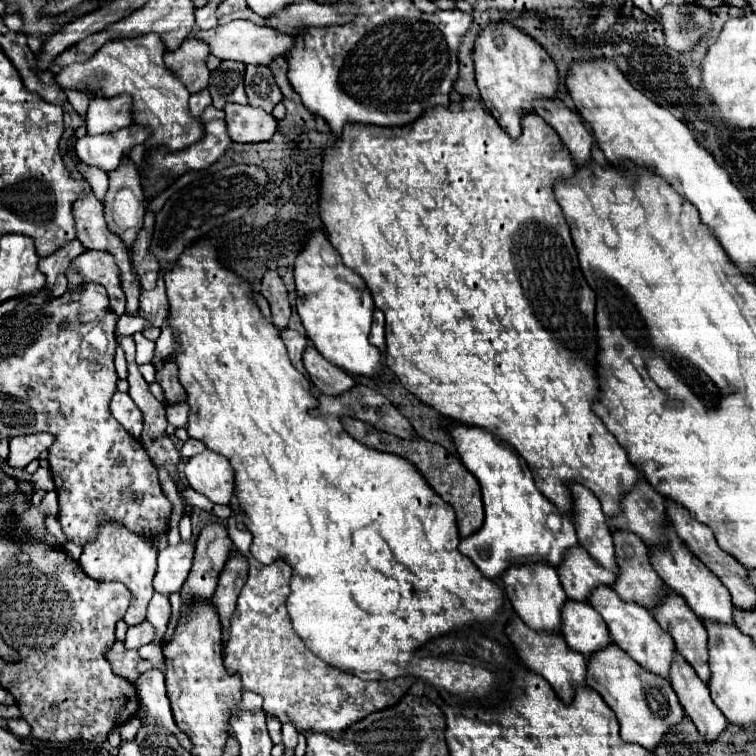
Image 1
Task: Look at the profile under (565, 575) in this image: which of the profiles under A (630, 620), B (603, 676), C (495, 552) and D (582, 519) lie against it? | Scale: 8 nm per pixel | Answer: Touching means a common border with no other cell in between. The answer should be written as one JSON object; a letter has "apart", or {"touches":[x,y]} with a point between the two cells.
{"A":{"touches":[597,587]},"B":"apart","C":{"touches":[566,554]},"D":{"touches":[595,559]}}

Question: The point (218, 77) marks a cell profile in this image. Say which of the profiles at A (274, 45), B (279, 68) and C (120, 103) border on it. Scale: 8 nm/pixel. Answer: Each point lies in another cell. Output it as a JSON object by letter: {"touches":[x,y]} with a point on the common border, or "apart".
{"A":{"touches":[234,60]},"B":"apart","C":"apart"}

